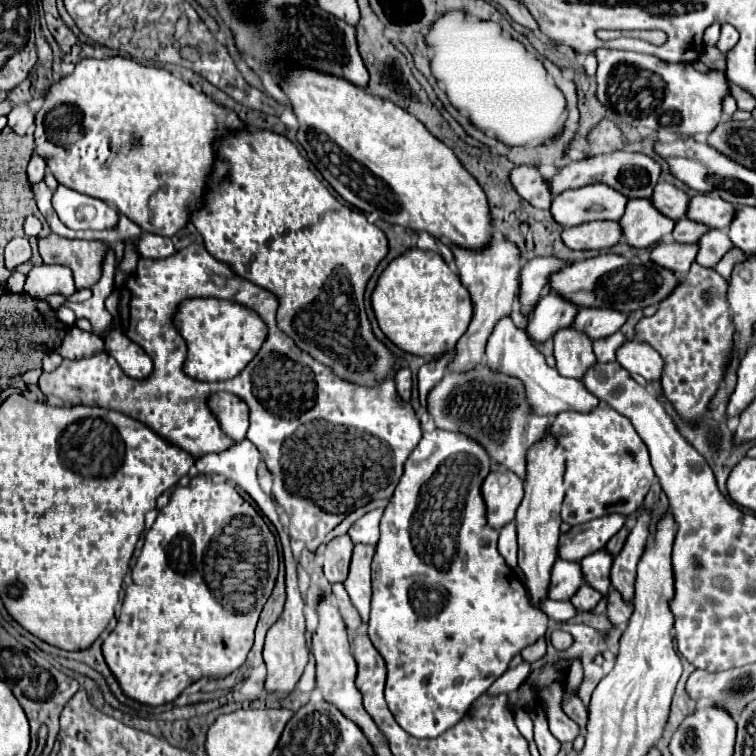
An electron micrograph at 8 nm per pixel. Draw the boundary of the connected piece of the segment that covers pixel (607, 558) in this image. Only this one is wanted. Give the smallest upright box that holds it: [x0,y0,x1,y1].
[580,550,614,594]

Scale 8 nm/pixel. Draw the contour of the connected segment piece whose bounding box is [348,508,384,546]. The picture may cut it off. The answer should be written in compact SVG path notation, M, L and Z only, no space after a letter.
M376 508L372 512L368 512L366 516L362 516L352 528L350 528L350 538L354 544L362 542L362 544L372 544L376 546L378 538L380 538L380 530L378 530L378 524L380 524L380 518L382 518L382 508Z

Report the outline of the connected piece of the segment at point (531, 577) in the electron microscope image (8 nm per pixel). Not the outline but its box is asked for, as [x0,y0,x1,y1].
[516,434,564,608]

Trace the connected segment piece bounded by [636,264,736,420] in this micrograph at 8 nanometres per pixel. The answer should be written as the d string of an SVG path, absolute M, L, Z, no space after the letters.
M692 264L680 286L660 302L658 312L636 326L636 338L648 342L664 358L664 396L688 420L706 416L708 402L718 392L722 372L732 358L736 332L726 290L728 282L716 270Z

